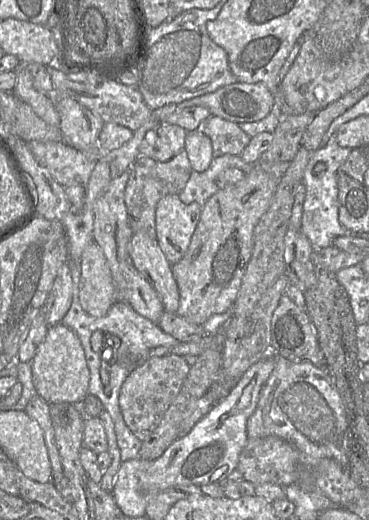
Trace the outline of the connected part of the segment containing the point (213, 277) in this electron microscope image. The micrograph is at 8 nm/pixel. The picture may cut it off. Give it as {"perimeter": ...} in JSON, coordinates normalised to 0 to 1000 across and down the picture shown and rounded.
{"perimeter":[[[688,315],[661,344],[593,363],[561,385],[504,488],[466,510],[485,558],[480,606],[550,625],[572,608],[629,594],[683,490],[688,438],[732,398],[756,348]]]}

